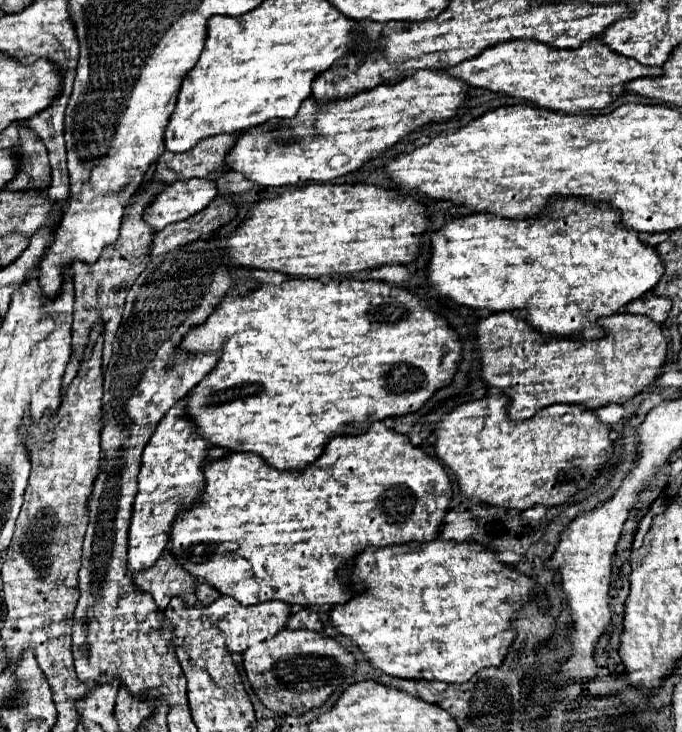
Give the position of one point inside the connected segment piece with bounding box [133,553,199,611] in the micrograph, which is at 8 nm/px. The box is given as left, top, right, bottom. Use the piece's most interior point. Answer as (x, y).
(165, 580)

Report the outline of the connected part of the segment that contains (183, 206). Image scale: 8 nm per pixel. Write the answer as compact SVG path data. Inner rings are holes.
M187 179L165 185L165 189L145 207L143 219L153 231L169 223L183 221L205 209L217 195L215 183L207 179Z

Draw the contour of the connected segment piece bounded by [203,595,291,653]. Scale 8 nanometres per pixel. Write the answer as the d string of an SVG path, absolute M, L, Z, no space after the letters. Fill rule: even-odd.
M219 597L211 605L203 605L203 615L211 619L211 623L225 635L225 645L231 653L243 653L253 643L265 641L267 637L277 635L283 627L287 617L291 615L291 607L281 601L265 601L251 607L243 607L235 603L231 597Z

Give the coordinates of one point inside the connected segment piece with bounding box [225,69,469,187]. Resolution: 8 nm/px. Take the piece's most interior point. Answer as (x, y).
(326, 140)

